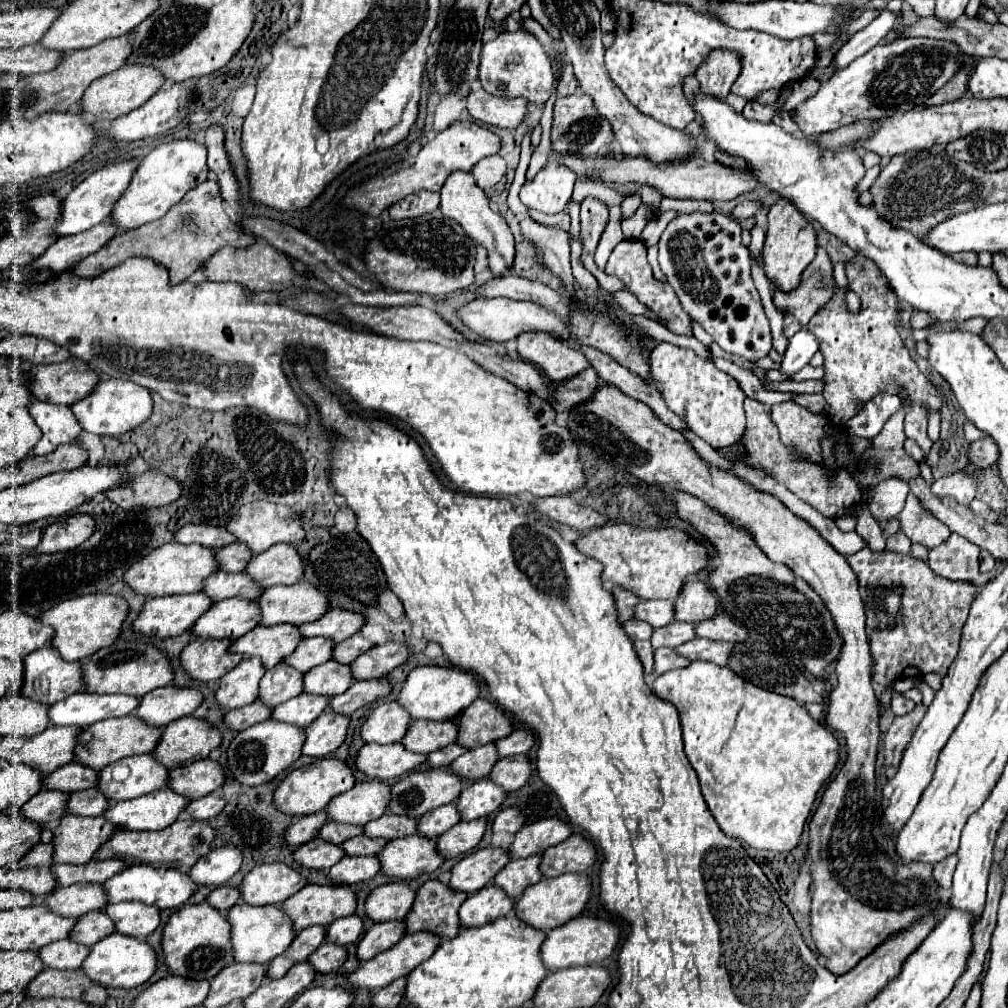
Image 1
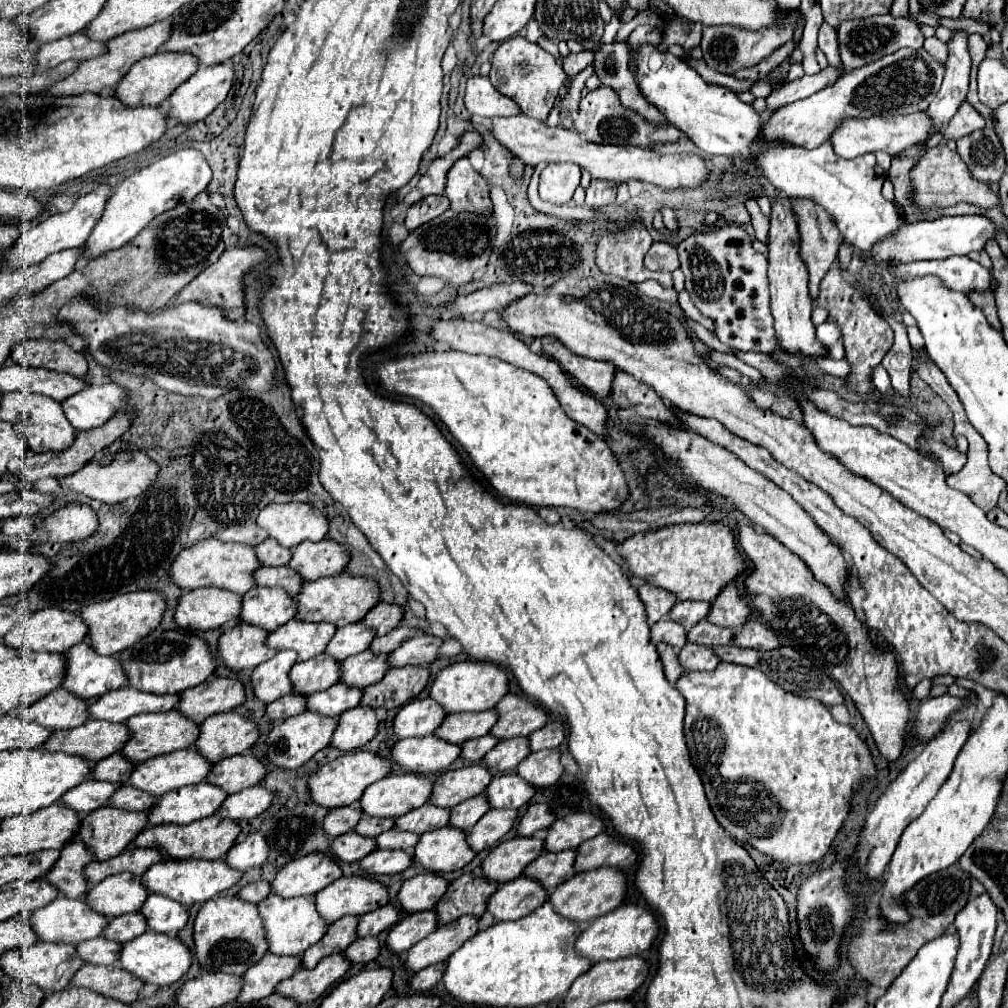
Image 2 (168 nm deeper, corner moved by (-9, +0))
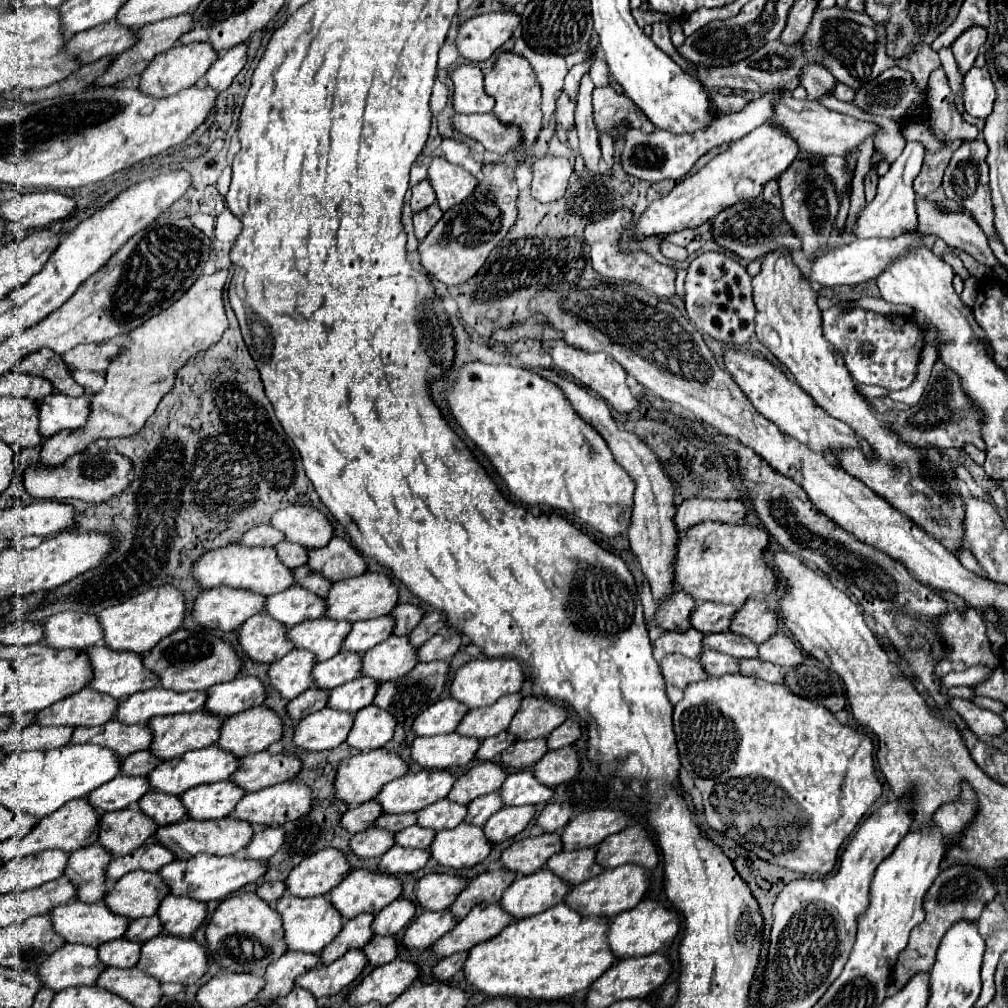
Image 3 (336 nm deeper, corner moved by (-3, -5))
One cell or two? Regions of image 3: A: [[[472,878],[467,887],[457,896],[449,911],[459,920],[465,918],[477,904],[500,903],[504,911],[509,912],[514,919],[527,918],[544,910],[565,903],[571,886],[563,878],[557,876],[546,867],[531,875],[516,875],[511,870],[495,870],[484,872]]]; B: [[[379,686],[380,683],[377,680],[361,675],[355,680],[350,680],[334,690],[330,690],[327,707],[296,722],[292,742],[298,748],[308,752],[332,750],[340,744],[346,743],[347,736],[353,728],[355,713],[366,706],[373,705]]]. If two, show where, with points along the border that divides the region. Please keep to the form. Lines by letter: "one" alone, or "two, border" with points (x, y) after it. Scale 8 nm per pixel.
A: two, border (516, 875), (503, 892), (500, 902)
B: two, border (327, 707), (330, 706), (354, 713)

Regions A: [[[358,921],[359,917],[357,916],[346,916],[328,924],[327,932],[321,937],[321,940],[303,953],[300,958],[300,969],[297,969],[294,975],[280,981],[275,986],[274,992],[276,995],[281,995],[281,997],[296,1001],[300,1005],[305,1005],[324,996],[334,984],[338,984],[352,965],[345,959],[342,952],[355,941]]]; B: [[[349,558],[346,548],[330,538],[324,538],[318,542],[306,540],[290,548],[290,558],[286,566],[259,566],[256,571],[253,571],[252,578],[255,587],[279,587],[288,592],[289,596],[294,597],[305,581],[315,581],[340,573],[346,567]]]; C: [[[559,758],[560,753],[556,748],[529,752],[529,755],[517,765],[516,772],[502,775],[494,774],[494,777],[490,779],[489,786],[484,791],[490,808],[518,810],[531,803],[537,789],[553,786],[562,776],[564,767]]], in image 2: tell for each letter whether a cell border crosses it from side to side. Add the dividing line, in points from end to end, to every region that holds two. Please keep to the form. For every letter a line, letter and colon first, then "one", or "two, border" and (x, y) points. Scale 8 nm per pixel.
A: two, border (341, 952), (324, 956), (312, 968), (300, 968)
B: two, border (286, 566), (295, 573), (304, 581)
C: two, border (516, 771), (526, 781), (536, 789)

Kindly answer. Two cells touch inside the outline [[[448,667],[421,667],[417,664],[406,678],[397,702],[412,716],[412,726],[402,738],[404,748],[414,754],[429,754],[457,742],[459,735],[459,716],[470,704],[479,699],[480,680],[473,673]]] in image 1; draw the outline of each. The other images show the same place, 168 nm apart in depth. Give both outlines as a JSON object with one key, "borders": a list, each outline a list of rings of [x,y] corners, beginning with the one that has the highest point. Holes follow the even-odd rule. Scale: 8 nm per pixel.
{"borders":[[[[417,664],[409,672],[406,682],[398,694],[397,702],[405,707],[413,721],[458,719],[475,699],[479,699],[480,685],[478,684],[480,680],[473,673],[455,668],[450,664],[446,665],[448,667],[428,667],[428,665],[421,667],[421,664]]],[[[419,719],[413,721],[401,742],[405,749],[414,754],[429,754],[457,742],[458,735],[458,719],[444,721]]]]}

